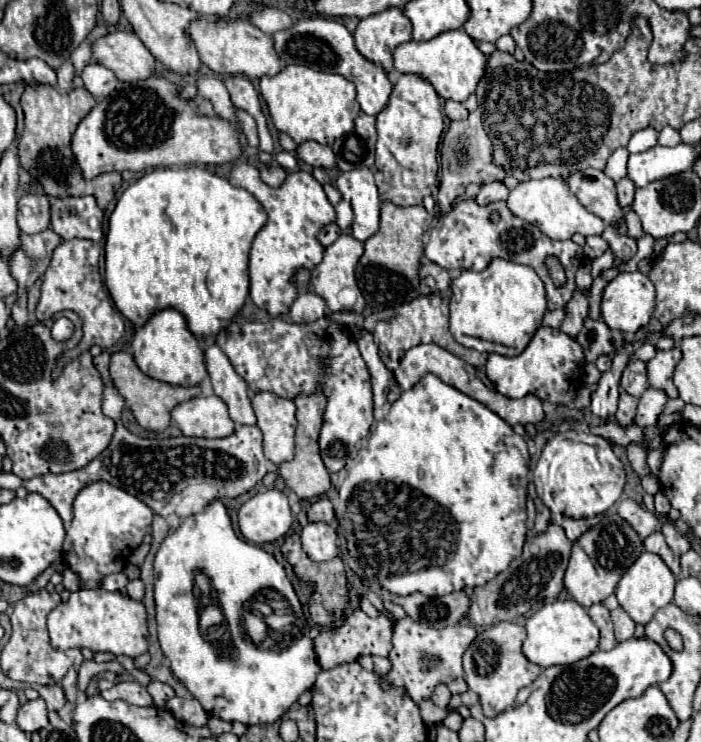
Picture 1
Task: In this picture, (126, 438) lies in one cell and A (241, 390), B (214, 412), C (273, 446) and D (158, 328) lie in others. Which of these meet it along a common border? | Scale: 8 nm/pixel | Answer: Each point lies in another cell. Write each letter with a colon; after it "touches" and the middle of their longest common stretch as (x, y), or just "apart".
A: touches (246, 424)
B: touches (210, 437)
C: touches (261, 444)
D: apart

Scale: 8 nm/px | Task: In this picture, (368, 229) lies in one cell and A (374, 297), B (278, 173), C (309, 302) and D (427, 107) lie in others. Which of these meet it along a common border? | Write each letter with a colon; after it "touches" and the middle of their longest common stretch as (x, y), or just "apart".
A: touches (379, 222)
B: apart
C: apart
D: touches (376, 184)

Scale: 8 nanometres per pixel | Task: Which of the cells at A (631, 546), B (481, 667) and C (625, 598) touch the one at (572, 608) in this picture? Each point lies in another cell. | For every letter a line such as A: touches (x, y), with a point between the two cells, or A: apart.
A: touches (579, 604)
B: touches (524, 653)
C: apart

